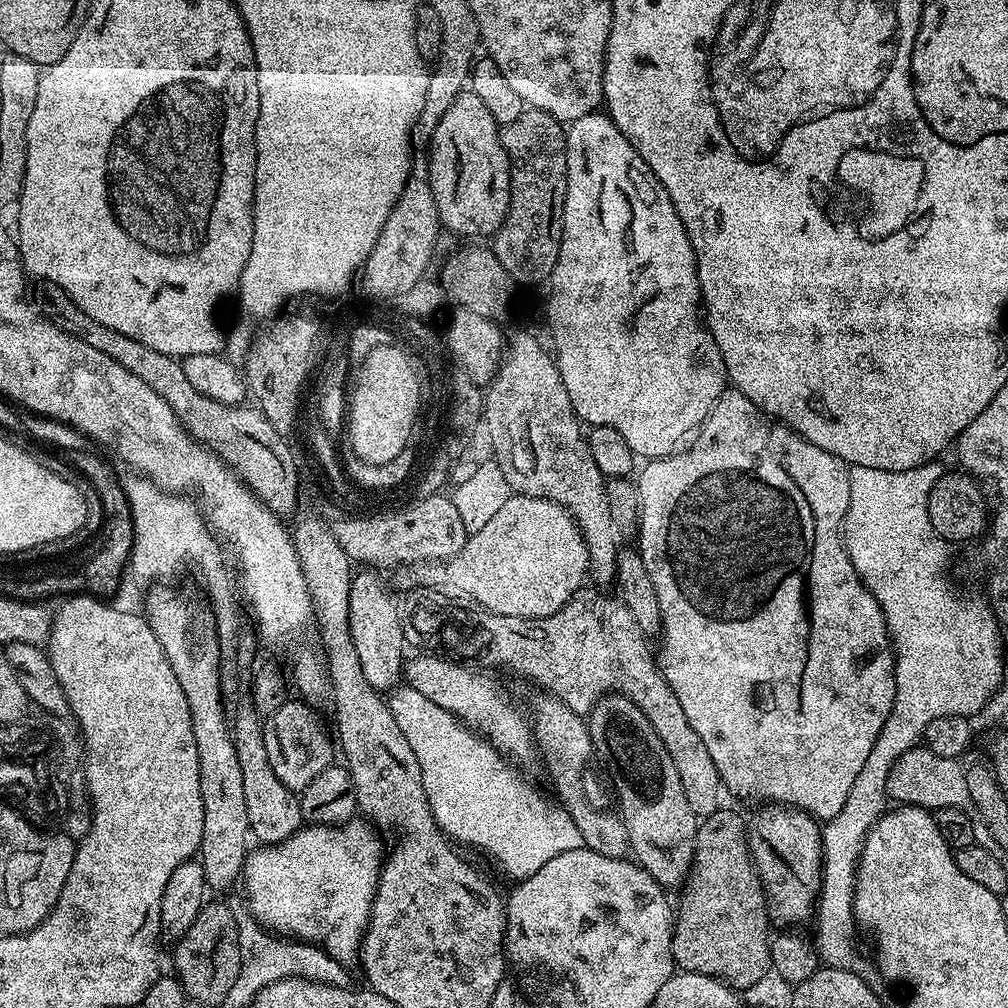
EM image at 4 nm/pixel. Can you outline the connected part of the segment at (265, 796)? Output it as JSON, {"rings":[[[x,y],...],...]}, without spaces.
{"rings":[[[251,703],[234,712],[234,731],[232,733],[238,750],[238,766],[242,766],[242,794],[246,794],[246,814],[251,835],[256,836],[261,845],[281,844],[302,827],[296,821],[296,812],[300,808],[300,798],[291,792],[282,782],[278,782],[278,774],[270,767],[270,758],[266,758],[266,742],[264,741],[264,725],[262,717]]]}

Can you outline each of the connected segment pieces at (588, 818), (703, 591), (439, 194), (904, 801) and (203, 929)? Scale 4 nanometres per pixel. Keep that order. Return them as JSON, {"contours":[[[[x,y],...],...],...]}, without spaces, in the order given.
{"contours":[[[[540,694],[536,700],[536,720],[534,716],[534,735],[539,751],[544,752],[544,760],[548,763],[548,772],[556,783],[559,803],[570,814],[574,826],[578,826],[578,834],[582,834],[584,847],[598,854],[606,854],[606,858],[625,859],[629,855],[628,835],[624,821],[615,811],[596,812],[594,805],[588,801],[584,793],[584,772],[588,759],[593,759],[594,749],[588,733],[585,717],[579,716],[570,706],[563,704],[557,696]]],[[[725,390],[718,402],[714,402],[691,443],[671,456],[648,460],[645,468],[639,469],[638,551],[646,566],[646,574],[650,574],[650,582],[654,582],[654,594],[658,594],[662,629],[660,652],[658,648],[660,672],[670,690],[674,690],[674,698],[678,698],[690,726],[694,726],[694,734],[702,738],[702,746],[706,746],[710,758],[714,758],[721,785],[727,791],[729,788],[736,796],[760,800],[756,802],[797,808],[799,812],[813,816],[817,822],[829,820],[842,810],[850,786],[854,786],[854,778],[858,778],[874,746],[874,738],[878,738],[878,730],[882,730],[886,714],[890,714],[890,706],[894,706],[896,689],[896,657],[892,655],[884,615],[844,549],[842,525],[850,502],[849,465],[814,446],[814,442],[802,438],[787,424],[772,419],[754,406],[746,394],[735,390]]],[[[465,90],[454,100],[434,130],[428,147],[428,177],[441,225],[447,231],[449,229],[462,236],[472,236],[468,238],[488,238],[495,235],[509,210],[512,177],[509,174],[509,158],[500,142],[500,125],[470,90]]],[[[917,746],[906,750],[892,764],[890,774],[886,778],[886,796],[889,801],[900,806],[915,806],[935,810],[937,808],[957,808],[972,819],[974,826],[975,844],[982,846],[982,850],[990,850],[990,854],[1001,855],[998,842],[994,842],[994,834],[990,834],[982,814],[974,806],[970,798],[970,790],[966,790],[966,768],[960,760],[938,758],[931,750]]],[[[208,902],[183,936],[175,941],[173,948],[176,949],[172,952],[172,964],[176,967],[175,979],[179,980],[186,994],[201,1006],[223,1005],[230,986],[238,977],[238,938],[241,934],[241,929],[236,929],[235,914],[226,905]]]]}

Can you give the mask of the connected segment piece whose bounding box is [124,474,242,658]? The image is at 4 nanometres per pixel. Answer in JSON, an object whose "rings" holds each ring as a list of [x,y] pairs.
{"rings":[[[129,474],[126,478],[124,493],[132,511],[131,575],[133,572],[140,580],[172,582],[175,576],[183,574],[184,568],[193,564],[200,571],[200,576],[208,587],[207,599],[216,614],[216,633],[220,639],[220,651],[225,657],[235,657],[236,645],[242,635],[240,614],[236,610],[238,596],[234,591],[233,577],[232,580],[228,577],[228,572],[220,561],[221,545],[208,531],[199,507],[191,499],[177,498],[175,495],[161,492],[149,480],[136,474]]]}

